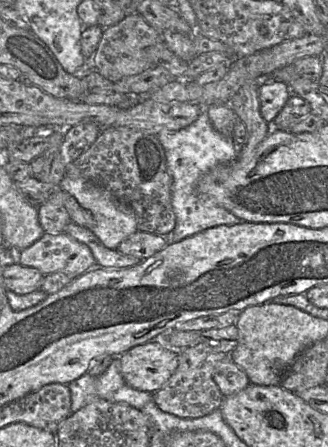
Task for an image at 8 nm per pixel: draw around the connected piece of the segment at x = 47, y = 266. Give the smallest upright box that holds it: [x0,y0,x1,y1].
[18,232,96,278]

